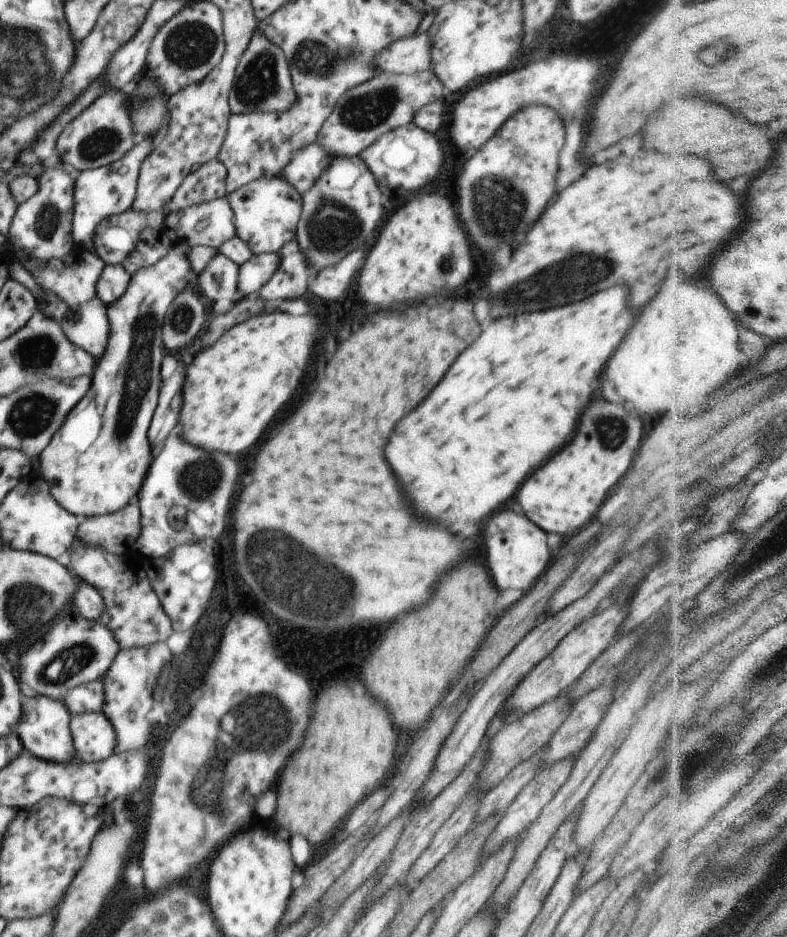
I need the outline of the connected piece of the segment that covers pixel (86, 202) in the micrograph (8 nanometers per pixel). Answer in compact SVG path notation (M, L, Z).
M154 137L142 138L119 161L97 169L86 169L80 173L74 185L74 208L72 236L76 247L92 250L95 230L99 222L108 217L122 214L133 206L137 191L137 178L141 164L154 150L157 140Z

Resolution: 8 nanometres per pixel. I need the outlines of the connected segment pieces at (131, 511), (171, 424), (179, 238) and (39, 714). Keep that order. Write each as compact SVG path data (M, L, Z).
M136 497L115 513L81 519L75 536L84 547L125 556L134 550L141 531L141 510Z
M180 362L176 372L170 376L170 380L164 384L164 388L160 392L158 408L156 408L152 424L150 424L148 438L154 454L162 450L167 436L178 430L178 410L182 404L182 398L180 398L182 382L184 382L184 366Z
M226 196L169 212L161 218L159 229L168 235L174 246L185 248L204 245L218 250L223 242L237 234L234 213Z
M26 692L22 702L21 719L15 730L22 741L24 750L33 756L61 763L76 757L69 727L71 714L63 701Z

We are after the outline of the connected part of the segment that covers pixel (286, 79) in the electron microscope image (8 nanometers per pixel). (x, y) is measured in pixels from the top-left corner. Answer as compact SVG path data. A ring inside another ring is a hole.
M257 28L250 37L246 50L240 57L234 80L229 90L229 105L232 113L250 111L282 112L297 104L296 83L291 78L289 64L283 50L272 44Z

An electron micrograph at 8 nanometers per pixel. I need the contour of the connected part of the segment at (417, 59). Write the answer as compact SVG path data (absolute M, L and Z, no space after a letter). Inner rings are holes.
M428 31L404 37L388 45L375 59L377 74L381 72L411 75L433 70L431 38Z

